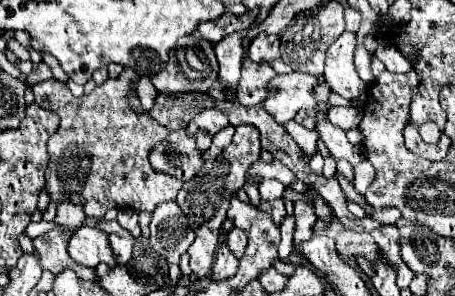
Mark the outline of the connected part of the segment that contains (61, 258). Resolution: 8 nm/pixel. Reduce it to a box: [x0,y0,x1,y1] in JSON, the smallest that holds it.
[32,228,94,280]

